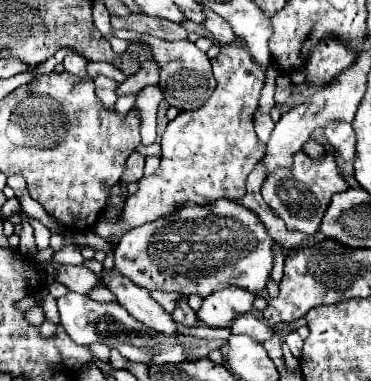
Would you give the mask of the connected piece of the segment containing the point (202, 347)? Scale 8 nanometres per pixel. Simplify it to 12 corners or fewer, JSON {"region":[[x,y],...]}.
{"region":[[69,291],[57,299],[65,333],[105,343],[129,361],[207,357],[225,341],[159,335],[119,303]]}

